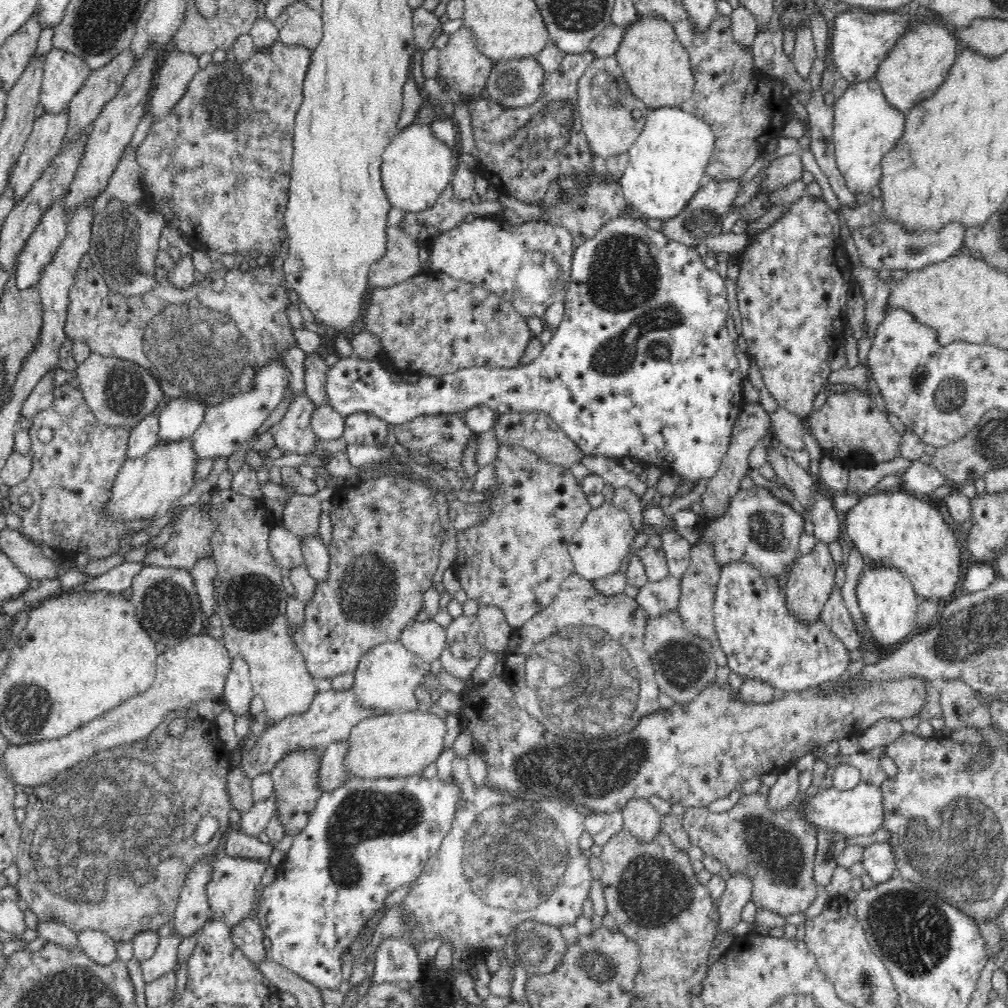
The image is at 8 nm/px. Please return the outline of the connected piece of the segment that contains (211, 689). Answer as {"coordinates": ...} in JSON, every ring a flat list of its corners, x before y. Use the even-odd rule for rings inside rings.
{"coordinates":[[205,633,192,635,180,644,166,646,165,651,157,656,155,679,146,692,140,693,136,699,119,704,101,717,58,739,9,745,1,759,3,768,13,780,13,784,36,788,40,784,48,783,48,780,55,779,60,772,68,771,68,768,80,763,80,760,96,755,96,752,148,739,150,733,164,722,169,712,195,707,201,700,214,701,223,697,225,680,230,671,230,660,231,655,225,643]]}

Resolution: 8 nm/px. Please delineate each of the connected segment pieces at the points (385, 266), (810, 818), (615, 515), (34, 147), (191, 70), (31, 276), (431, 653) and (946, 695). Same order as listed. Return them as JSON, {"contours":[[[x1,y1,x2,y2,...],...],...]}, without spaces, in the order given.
{"contours":[[[389,225,386,240,384,256,371,266,369,285,372,288,392,287,422,274,418,258,420,246,415,237,409,236,400,227]],[[861,782,853,790,840,791,829,783,820,791,811,791,804,800,803,818,815,828,836,832,842,838,868,836,883,828,883,792,878,786]],[[604,502,597,508,591,508,569,545,576,574,590,582,614,574,620,568,622,560,628,556,636,534,628,512,614,506,612,502]],[[68,109,58,112,58,114,45,112,41,117,35,119,32,132,24,144,24,150,22,151,22,154,20,154,20,158,17,160,9,180,15,202,20,202,20,200,30,192,32,184,42,176,44,170,48,168,48,164,52,162,52,158,60,152,63,138,67,134,69,119,67,112]],[[180,52,166,58,162,68,154,76,154,84,148,108,153,122,168,116,172,106,178,104,199,70,198,59,189,52]],[[60,199,58,204,52,204,40,218,34,232,28,236,16,269,18,289,38,288,44,268,52,263,67,231,68,214,64,203,64,199]],[[432,619,413,621,404,627,399,641,408,651,430,664,434,659,440,658,446,646,445,628]],[[944,679,939,693,944,727,978,729,990,724,989,708,994,697,976,692,960,679]]]}

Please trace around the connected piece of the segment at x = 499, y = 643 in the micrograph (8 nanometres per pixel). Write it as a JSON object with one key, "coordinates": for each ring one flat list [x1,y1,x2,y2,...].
{"coordinates":[[480,604,476,617,481,624,487,650,505,653,513,627,508,624,504,611,496,606]]}

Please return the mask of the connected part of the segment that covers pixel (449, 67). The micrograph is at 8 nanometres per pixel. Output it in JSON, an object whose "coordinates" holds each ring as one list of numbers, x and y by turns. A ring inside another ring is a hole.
{"coordinates":[[462,26,458,32,451,34,446,46,439,50,438,57,439,74,451,89,462,93,463,98,472,94,479,94,484,90,494,60,480,52,476,44,476,38,471,30]]}

